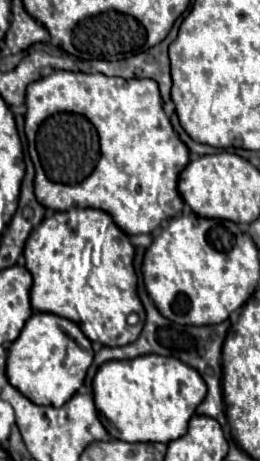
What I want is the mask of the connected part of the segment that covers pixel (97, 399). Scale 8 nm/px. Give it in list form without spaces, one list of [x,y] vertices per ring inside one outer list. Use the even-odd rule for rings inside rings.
[[[147,354],[133,360],[109,360],[93,378],[93,398],[107,432],[125,442],[171,442],[187,432],[187,422],[207,394],[201,374],[189,364]]]

